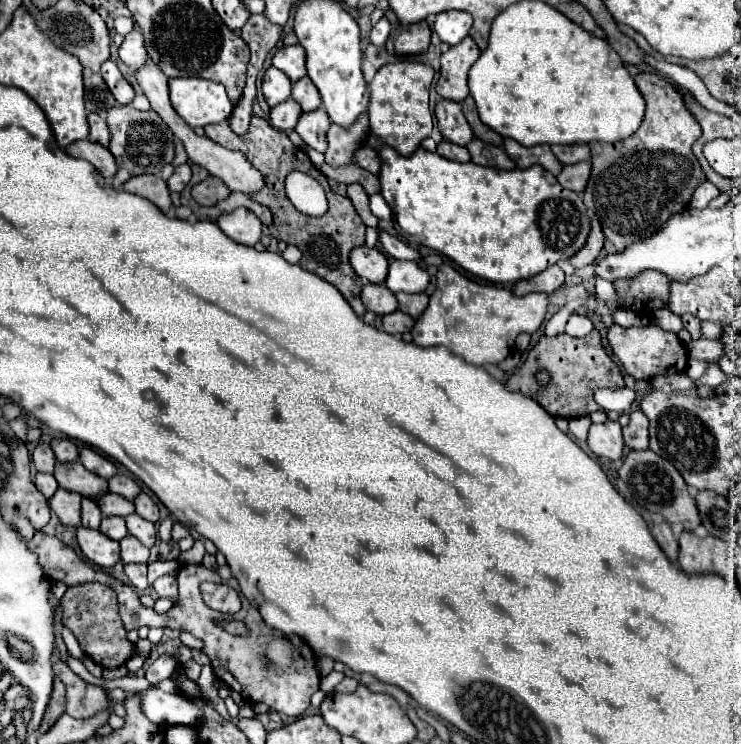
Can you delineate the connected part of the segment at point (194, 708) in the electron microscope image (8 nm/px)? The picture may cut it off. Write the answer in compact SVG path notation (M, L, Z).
M159 688L143 692L143 712L151 722L161 726L193 726L203 720L203 710L193 700L187 700L181 694L165 694Z

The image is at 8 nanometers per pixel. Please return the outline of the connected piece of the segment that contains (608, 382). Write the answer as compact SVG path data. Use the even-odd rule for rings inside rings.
M591 330L583 338L573 338L567 334L559 334L553 338L541 336L541 340L529 350L527 360L523 362L521 368L517 368L509 380L507 380L507 390L511 392L521 392L533 400L537 400L551 416L563 416L563 418L577 418L577 416L587 416L591 412L603 410L595 400L593 392L595 388L623 388L623 376L615 362L607 356L607 352L601 346L601 336L597 330ZM539 370L549 372L549 382L541 384L535 374Z

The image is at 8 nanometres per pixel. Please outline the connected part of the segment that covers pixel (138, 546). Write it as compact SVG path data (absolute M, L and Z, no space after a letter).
M125 536L125 538L121 540L121 560L123 560L125 564L129 564L129 562L147 564L147 558L149 558L149 548L143 546L137 538Z

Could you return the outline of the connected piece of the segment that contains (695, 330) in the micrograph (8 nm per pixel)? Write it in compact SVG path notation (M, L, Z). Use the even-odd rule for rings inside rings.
M683 314L681 320L683 320L685 330L691 334L691 338L693 338L693 340L699 340L701 334L703 334L703 332L701 332L701 320L695 318L693 314Z

